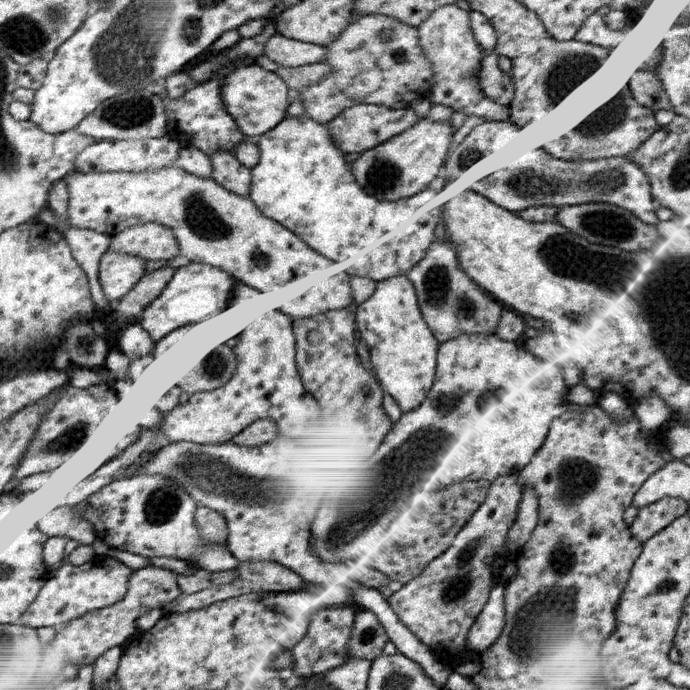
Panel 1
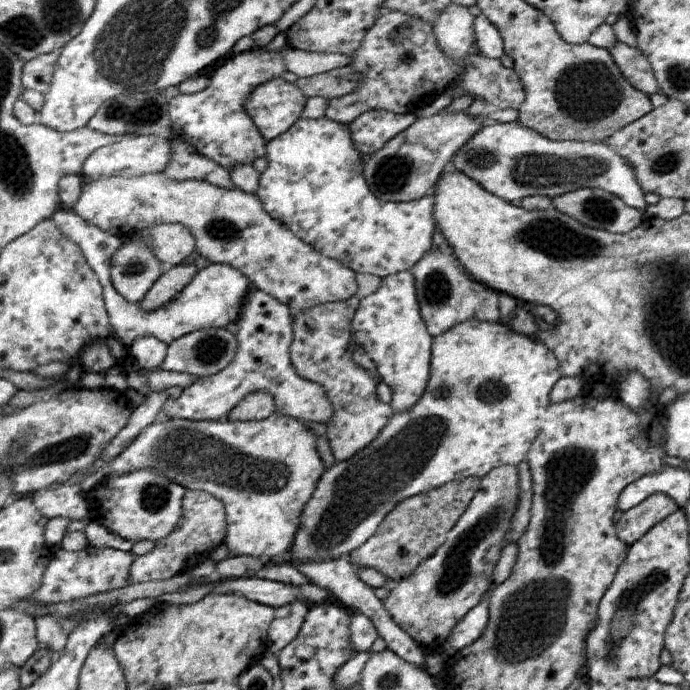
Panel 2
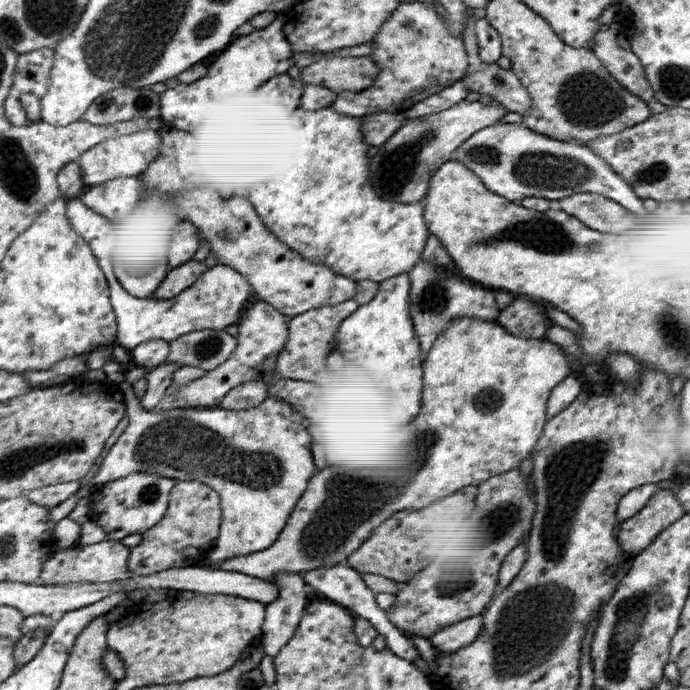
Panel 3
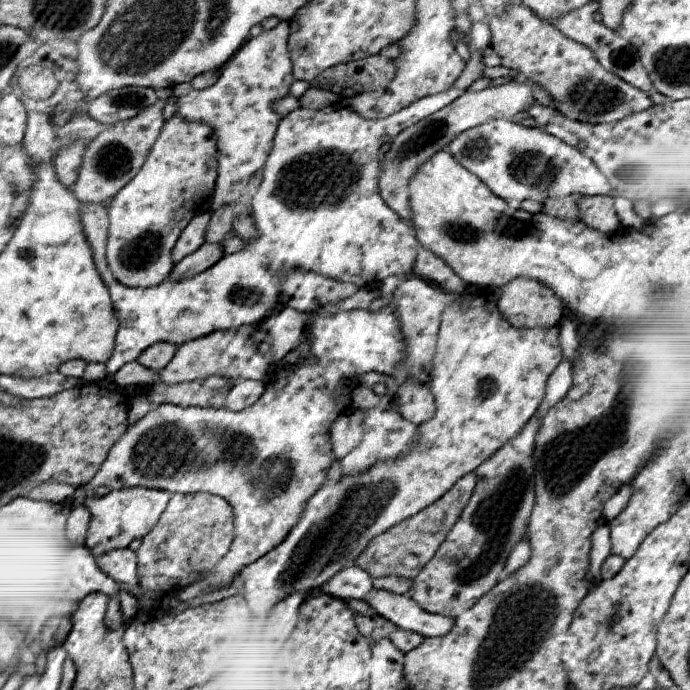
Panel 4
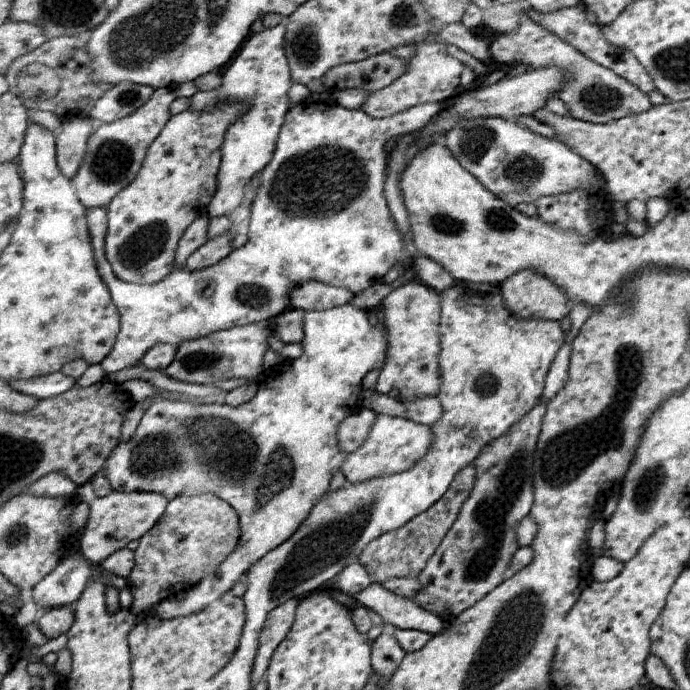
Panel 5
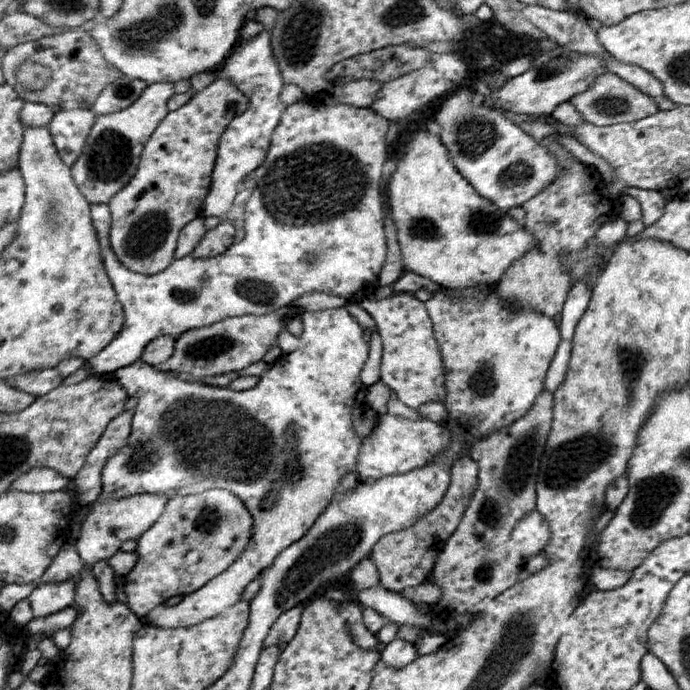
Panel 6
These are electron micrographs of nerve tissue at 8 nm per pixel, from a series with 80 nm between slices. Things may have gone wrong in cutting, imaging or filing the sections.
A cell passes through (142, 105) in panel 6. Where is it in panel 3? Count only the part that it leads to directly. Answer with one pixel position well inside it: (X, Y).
(124, 156)

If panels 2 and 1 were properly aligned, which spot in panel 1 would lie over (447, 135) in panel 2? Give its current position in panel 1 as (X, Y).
(440, 135)

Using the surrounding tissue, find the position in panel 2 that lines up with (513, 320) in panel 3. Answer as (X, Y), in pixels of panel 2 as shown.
(513, 318)

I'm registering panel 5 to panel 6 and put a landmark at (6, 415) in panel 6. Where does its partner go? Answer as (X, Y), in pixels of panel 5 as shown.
(17, 417)

